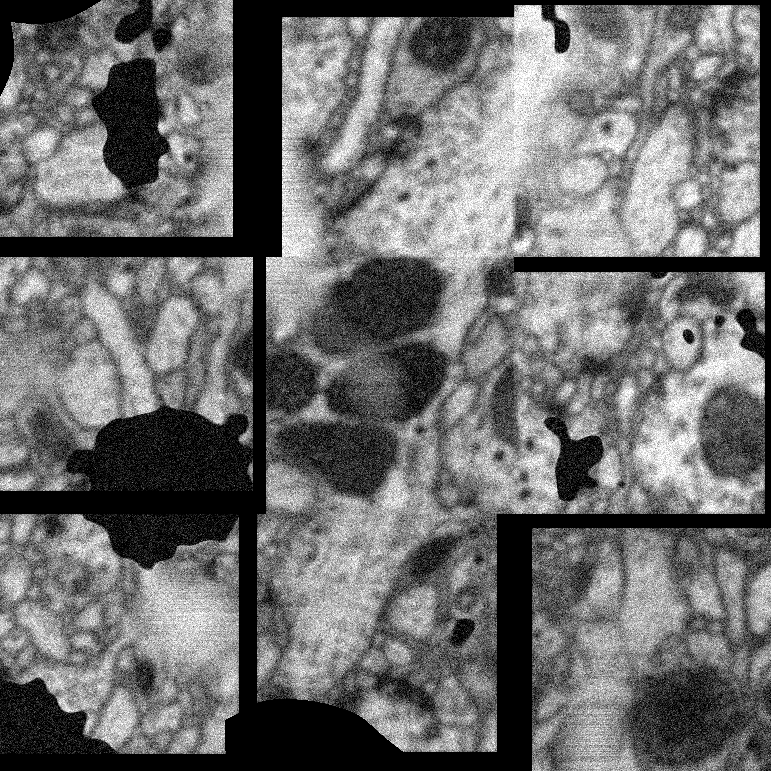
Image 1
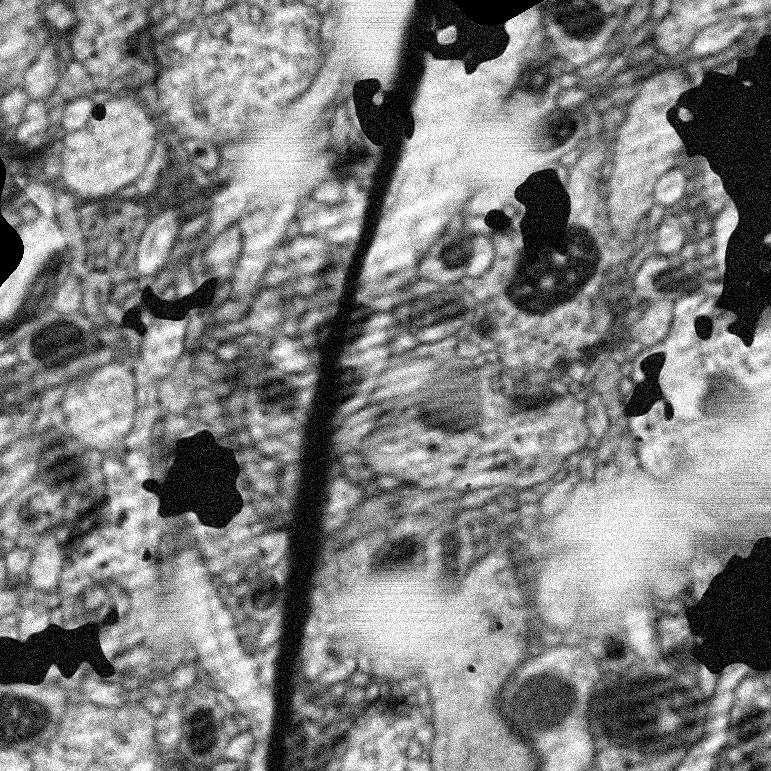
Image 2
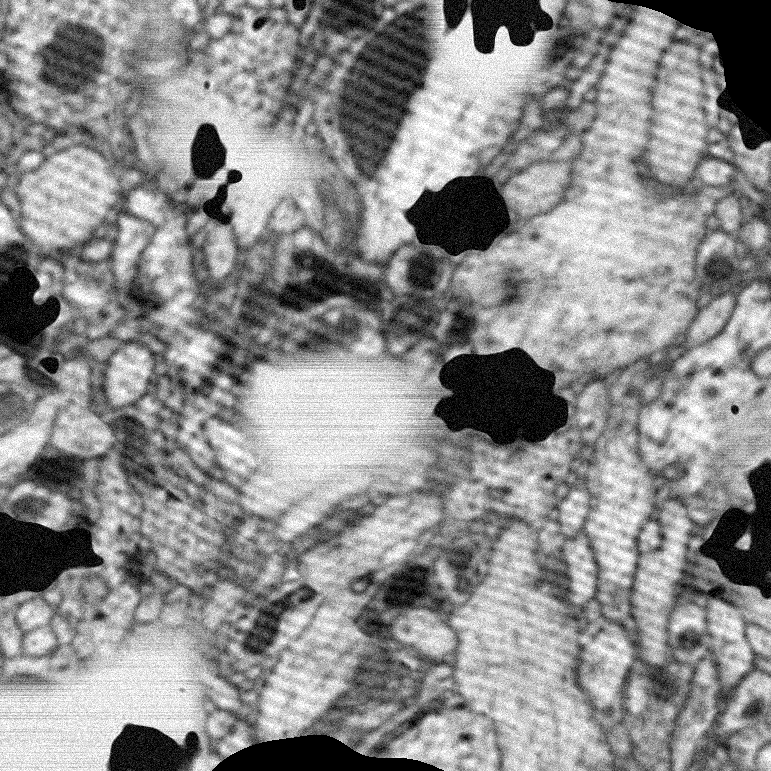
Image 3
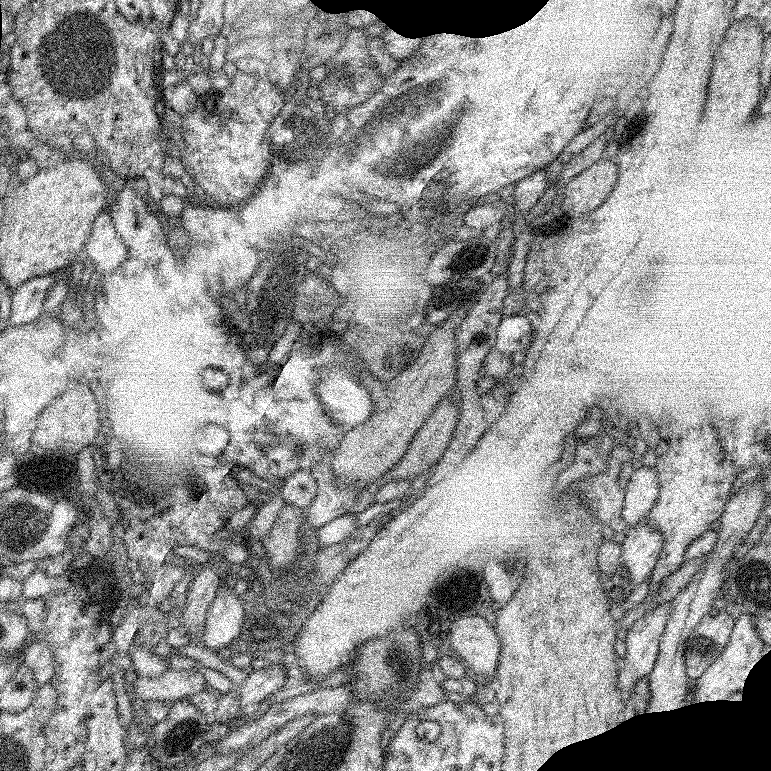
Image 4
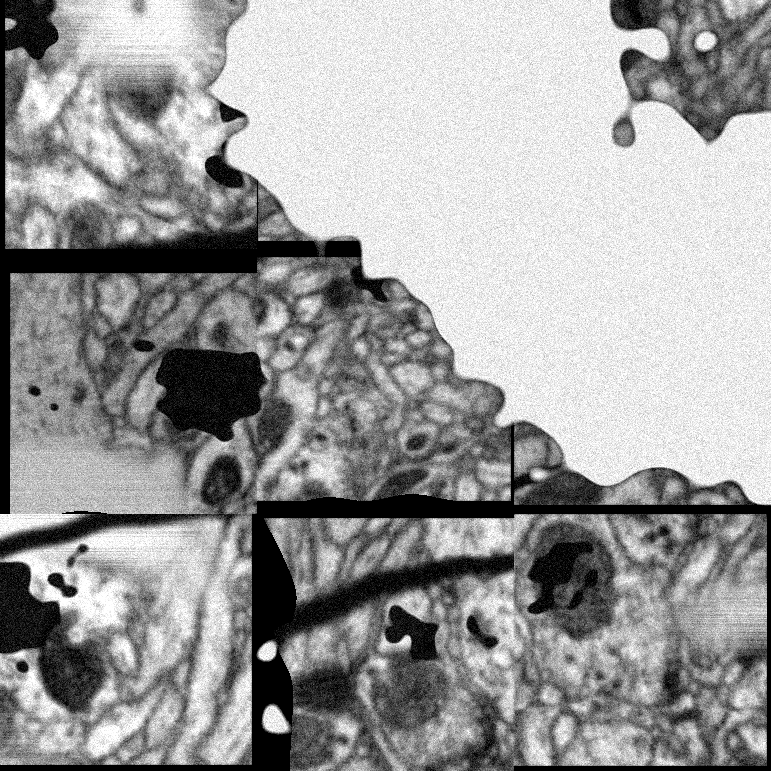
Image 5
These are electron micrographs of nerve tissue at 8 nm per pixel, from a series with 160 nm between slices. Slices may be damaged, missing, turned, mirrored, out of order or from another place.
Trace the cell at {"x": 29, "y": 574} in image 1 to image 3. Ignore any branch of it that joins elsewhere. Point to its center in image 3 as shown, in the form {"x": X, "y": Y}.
{"x": 34, "y": 611}

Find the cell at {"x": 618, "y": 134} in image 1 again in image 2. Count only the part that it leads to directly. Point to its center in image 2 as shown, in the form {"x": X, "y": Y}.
{"x": 558, "y": 134}

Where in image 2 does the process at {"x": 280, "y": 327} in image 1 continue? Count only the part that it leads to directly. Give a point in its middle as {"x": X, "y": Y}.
{"x": 291, "y": 357}

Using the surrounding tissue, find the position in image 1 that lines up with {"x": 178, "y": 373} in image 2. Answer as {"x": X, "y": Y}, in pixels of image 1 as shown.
{"x": 181, "y": 387}

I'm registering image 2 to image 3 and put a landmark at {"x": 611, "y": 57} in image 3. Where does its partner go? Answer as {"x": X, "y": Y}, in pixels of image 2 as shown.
{"x": 606, "y": 68}

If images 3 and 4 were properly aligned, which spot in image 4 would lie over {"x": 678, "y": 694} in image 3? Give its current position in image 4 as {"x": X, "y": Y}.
{"x": 685, "y": 698}

